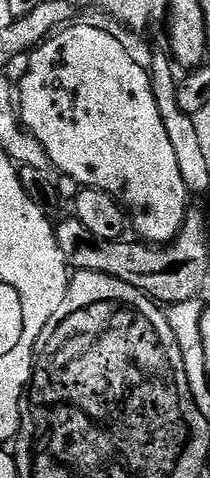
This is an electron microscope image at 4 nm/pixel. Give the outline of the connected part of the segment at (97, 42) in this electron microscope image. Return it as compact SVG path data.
M68 24L59 32L53 33L44 39L35 50L27 55L28 67L24 70L24 75L20 78L20 86L18 82L18 113L20 122L24 125L28 133L33 134L38 140L38 144L42 144L42 148L46 152L49 163L53 167L57 166L62 173L68 178L73 178L77 183L77 187L83 188L89 186L95 190L101 190L108 194L126 211L127 217L130 219L130 226L137 230L139 237L148 244L170 244L176 239L176 233L182 228L184 218L188 215L190 209L190 193L183 183L181 169L178 168L177 157L174 156L173 145L166 136L166 129L162 124L162 117L159 116L158 104L155 103L154 92L149 78L149 71L131 59L131 52L127 45L120 43L114 35L108 30L99 30L96 26L72 26Z

